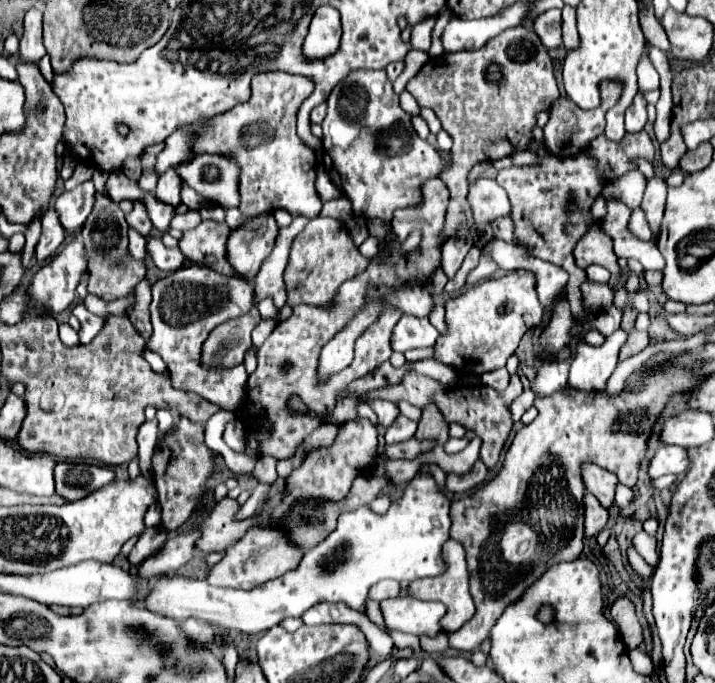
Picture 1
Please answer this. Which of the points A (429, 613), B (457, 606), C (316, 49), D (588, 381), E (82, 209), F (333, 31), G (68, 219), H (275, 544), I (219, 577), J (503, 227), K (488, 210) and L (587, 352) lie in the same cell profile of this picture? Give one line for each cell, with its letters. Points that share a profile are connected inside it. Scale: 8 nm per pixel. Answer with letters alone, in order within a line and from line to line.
A
B
C F
D L
E G
H I
J
K

